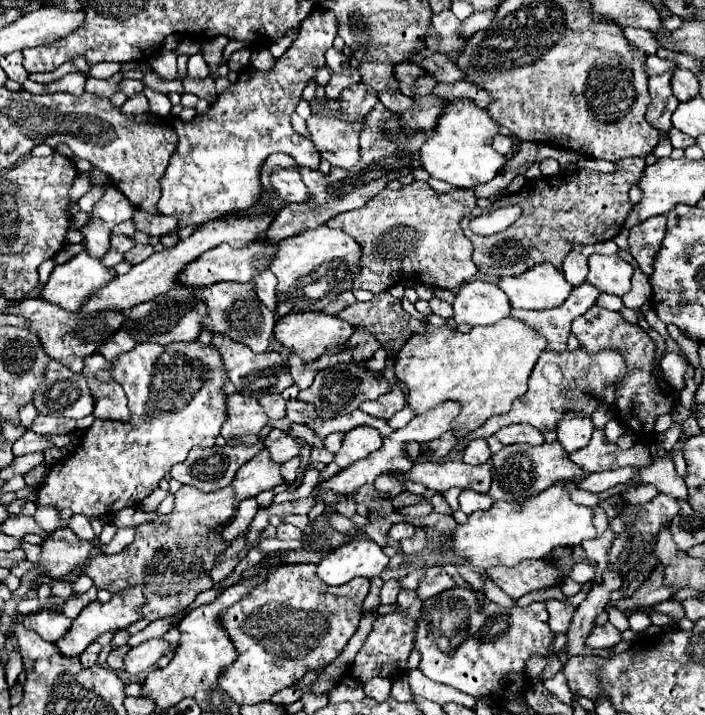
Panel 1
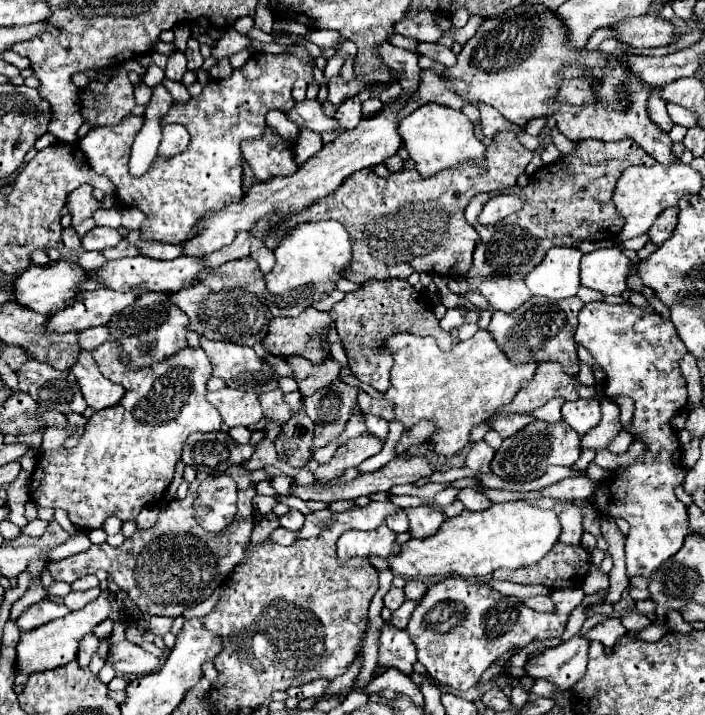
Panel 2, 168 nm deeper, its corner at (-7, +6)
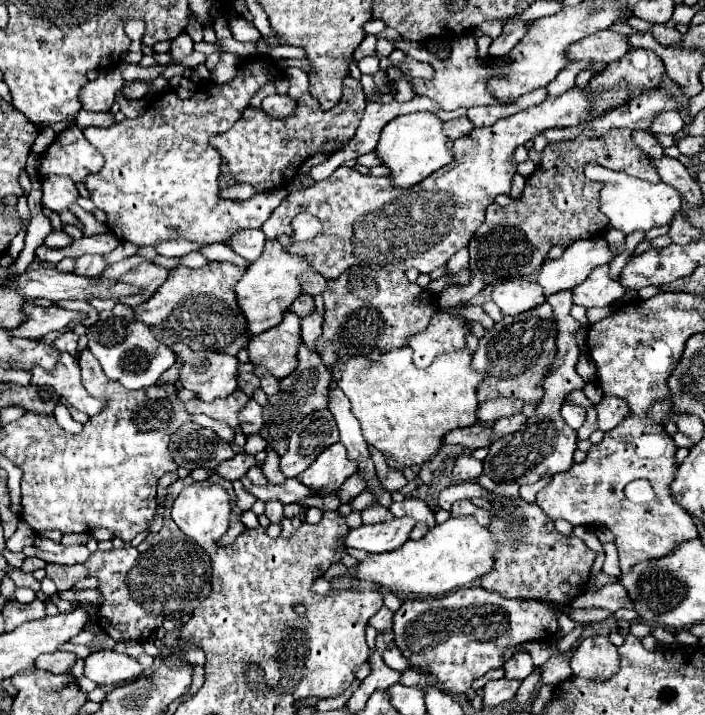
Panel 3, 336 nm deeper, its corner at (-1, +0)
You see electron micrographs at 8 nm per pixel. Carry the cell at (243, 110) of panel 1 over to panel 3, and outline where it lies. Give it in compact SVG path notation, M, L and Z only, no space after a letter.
M258 56L252 60L244 60L238 66L236 76L226 84L210 84L208 90L198 90L194 96L186 100L178 98L174 92L164 92L160 98L156 98L150 104L150 108L142 116L134 120L126 118L108 128L96 128L96 126L86 128L84 130L86 140L106 158L106 164L102 166L102 170L86 178L86 188L92 194L92 202L112 218L108 222L110 230L114 230L116 234L122 232L122 240L138 248L144 248L144 246L154 248L160 242L166 242L166 238L168 240L182 238L182 240L190 240L198 244L208 244L208 242L226 242L238 230L260 228L272 210L277 208L288 195L288 191L277 189L258 193L246 202L222 198L220 184L218 184L222 156L210 144L210 138L230 130L234 122L242 116L242 112L250 106L252 96L264 84L268 82L274 84L280 78L282 74L276 68L276 64L264 56Z

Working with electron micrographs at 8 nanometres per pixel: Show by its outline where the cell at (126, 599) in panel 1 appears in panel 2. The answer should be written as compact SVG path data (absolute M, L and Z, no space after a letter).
M100 594L96 600L88 602L84 608L66 614L60 620L52 620L46 622L34 630L22 632L20 640L16 644L16 672L20 674L34 674L34 672L42 672L42 670L52 670L58 666L64 666L68 662L72 662L76 658L76 650L78 650L78 642L84 634L90 634L94 630L94 626L98 626L102 620L106 620L110 616L110 600L108 594Z

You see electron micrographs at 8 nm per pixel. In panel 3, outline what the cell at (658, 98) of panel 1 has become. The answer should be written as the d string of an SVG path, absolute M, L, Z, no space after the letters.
M638 130L638 132L632 132L634 136L634 142L648 154L648 156L654 156L654 158L660 158L664 154L664 148L660 146L658 138L650 132L650 130Z

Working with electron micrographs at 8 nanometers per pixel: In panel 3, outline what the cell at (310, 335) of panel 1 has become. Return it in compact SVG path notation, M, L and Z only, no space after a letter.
M286 312L278 326L252 336L248 344L250 362L254 366L266 366L278 378L290 376L298 368L300 332L300 318L294 312Z

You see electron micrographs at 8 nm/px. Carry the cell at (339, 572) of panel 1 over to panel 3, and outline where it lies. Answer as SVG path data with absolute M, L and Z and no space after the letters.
M408 516L394 518L392 522L372 524L372 526L362 524L360 528L354 528L346 534L344 546L358 548L370 554L390 552L400 548L408 540L408 532L412 530L412 526L414 526L414 520Z

